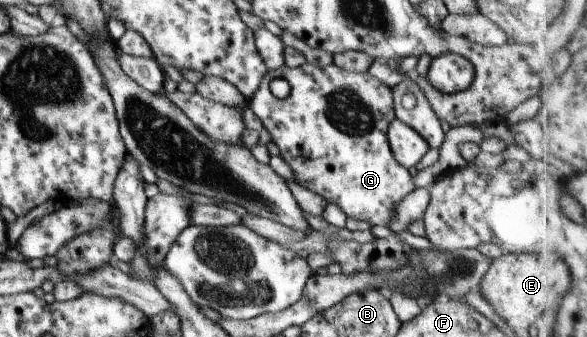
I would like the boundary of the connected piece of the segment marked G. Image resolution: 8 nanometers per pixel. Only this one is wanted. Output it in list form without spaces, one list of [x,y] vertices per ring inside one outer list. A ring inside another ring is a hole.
[[[306,62],[297,68],[284,65],[266,72],[247,106],[262,121],[270,141],[279,149],[280,157],[290,165],[294,181],[312,189],[328,204],[338,205],[343,217],[368,221],[372,226],[387,226],[398,203],[416,189],[413,177],[396,161],[388,143],[388,127],[395,118],[393,90],[368,72],[349,72],[334,64],[319,67]],[[277,78],[288,81],[290,93],[287,98],[278,99],[272,94],[269,85]]]

